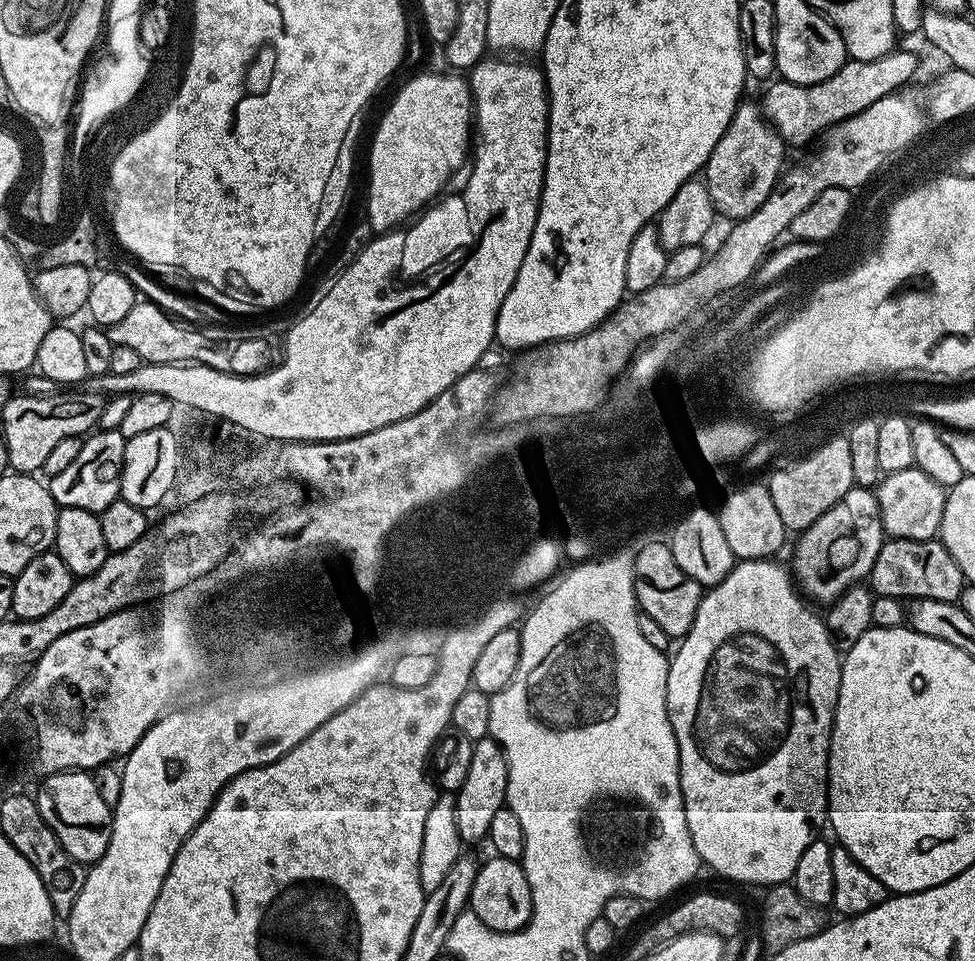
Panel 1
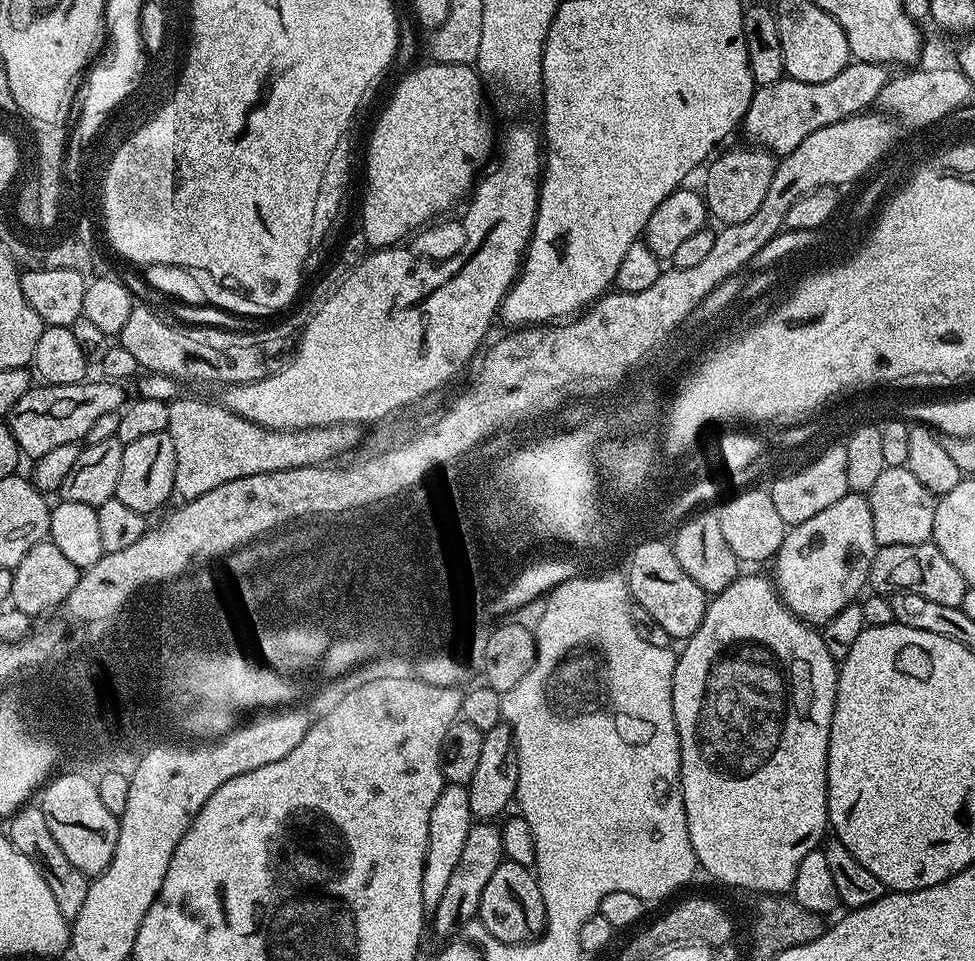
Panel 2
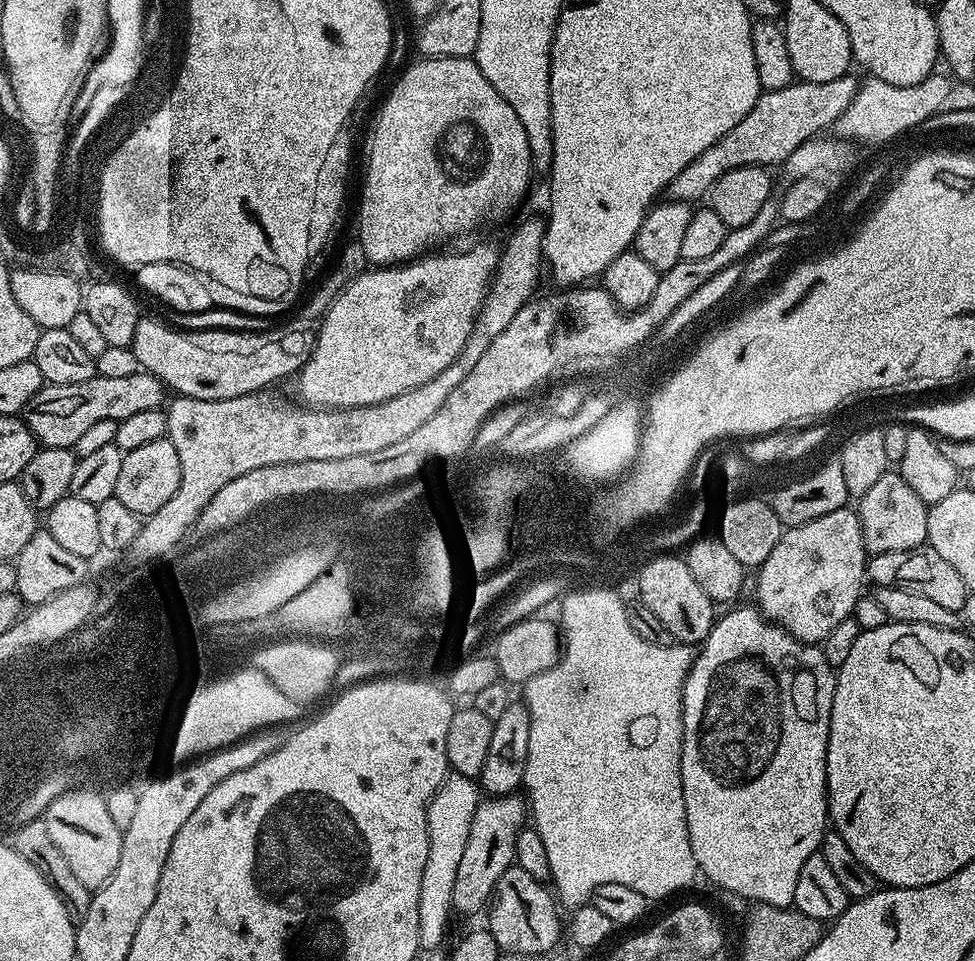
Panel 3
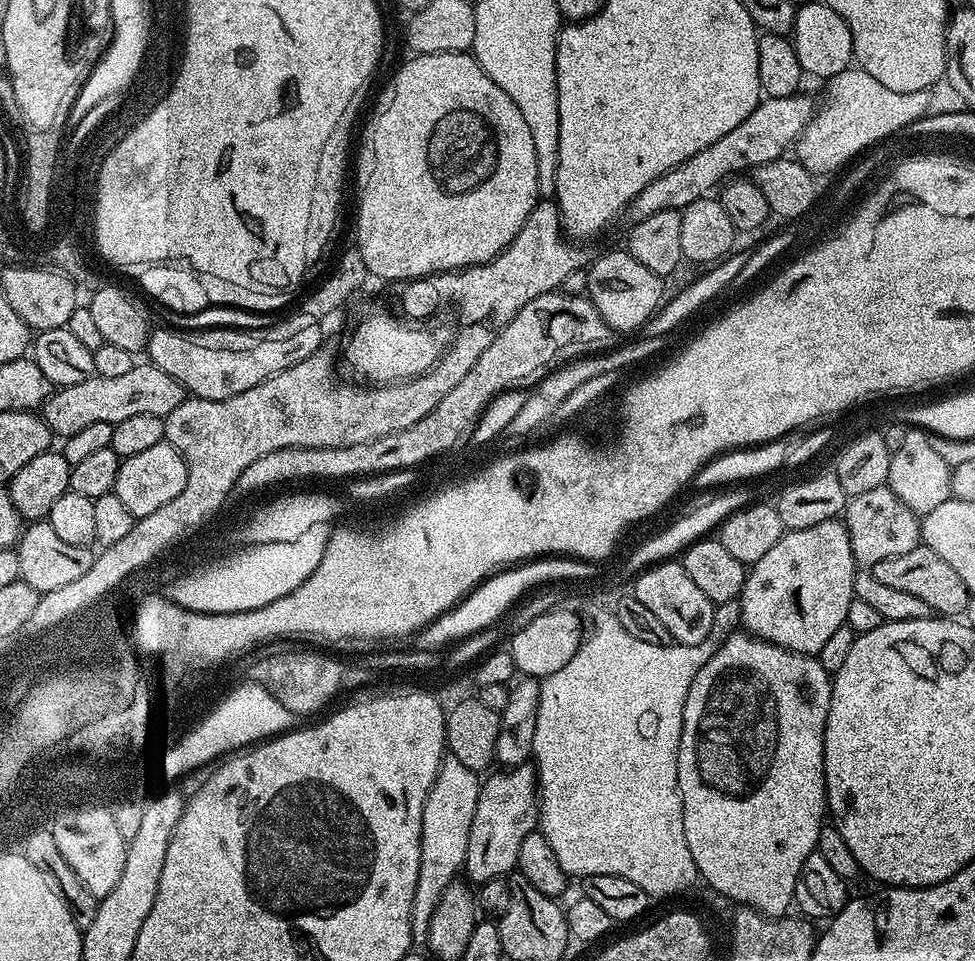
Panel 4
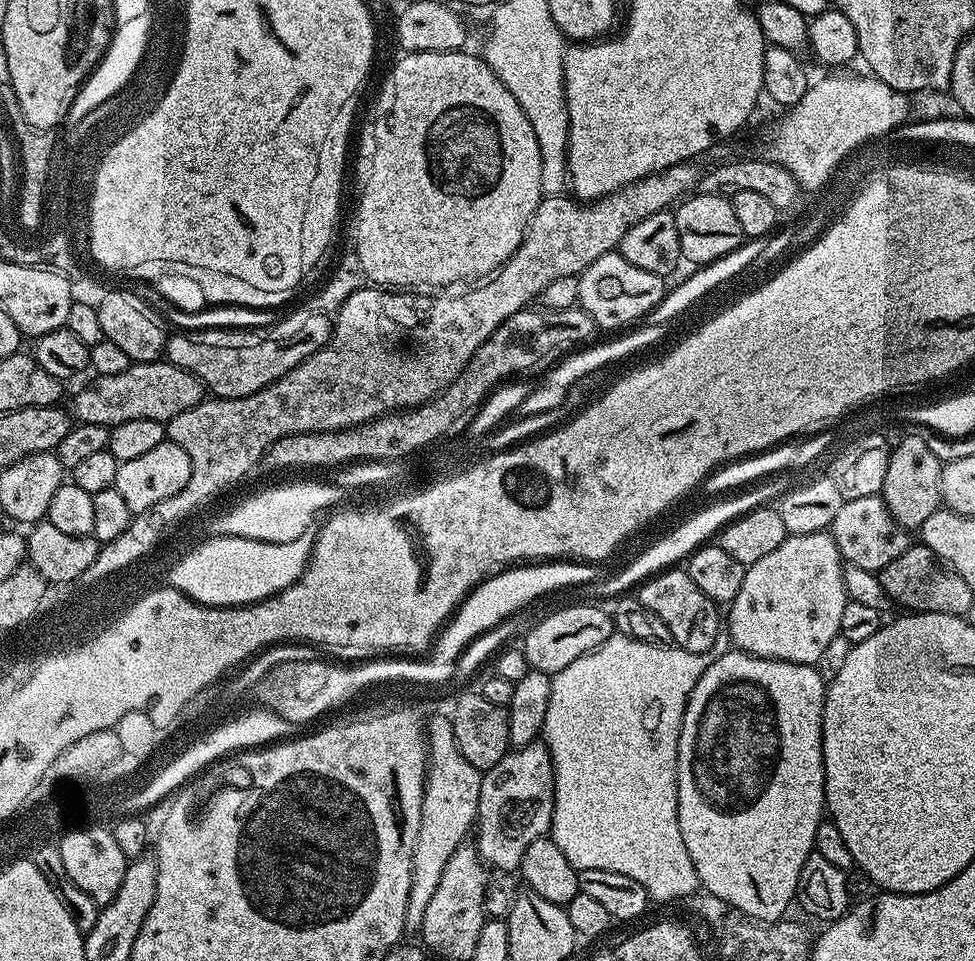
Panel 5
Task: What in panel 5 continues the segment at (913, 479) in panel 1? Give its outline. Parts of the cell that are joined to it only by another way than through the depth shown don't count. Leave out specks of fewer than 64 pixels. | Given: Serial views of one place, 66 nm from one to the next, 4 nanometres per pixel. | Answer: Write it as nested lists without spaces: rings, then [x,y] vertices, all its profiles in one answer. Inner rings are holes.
[[[883,495],[844,501],[842,510],[834,514],[830,535],[838,546],[840,559],[844,564],[862,566],[862,570],[877,574],[886,566],[890,566],[894,558],[906,554],[910,546],[909,533],[892,519],[888,507],[884,505]]]

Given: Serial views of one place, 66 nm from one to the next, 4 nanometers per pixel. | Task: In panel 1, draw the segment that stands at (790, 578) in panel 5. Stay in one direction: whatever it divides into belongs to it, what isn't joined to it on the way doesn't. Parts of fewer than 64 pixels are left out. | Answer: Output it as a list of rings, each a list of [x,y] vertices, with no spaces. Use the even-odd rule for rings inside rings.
[[[853,486],[837,504],[826,510],[826,514],[822,514],[822,518],[818,518],[818,522],[799,533],[797,540],[800,541],[796,544],[790,568],[799,587],[813,601],[821,600],[821,605],[827,606],[846,589],[871,577],[874,558],[878,558],[878,550],[882,550],[885,539],[875,491]]]

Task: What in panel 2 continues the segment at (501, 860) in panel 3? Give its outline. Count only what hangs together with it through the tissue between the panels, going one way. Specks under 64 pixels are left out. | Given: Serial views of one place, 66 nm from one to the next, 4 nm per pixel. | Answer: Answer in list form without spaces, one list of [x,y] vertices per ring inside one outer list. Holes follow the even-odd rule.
[[[492,822],[473,823],[470,834],[466,838],[466,847],[462,849],[462,855],[458,858],[458,866],[454,866],[454,874],[450,877],[446,891],[442,894],[442,902],[431,913],[430,928],[444,938],[452,938],[457,935],[460,927],[471,925],[477,919],[482,902],[482,890],[486,882],[490,882],[494,870],[498,870],[501,860],[504,859],[500,828]]]

